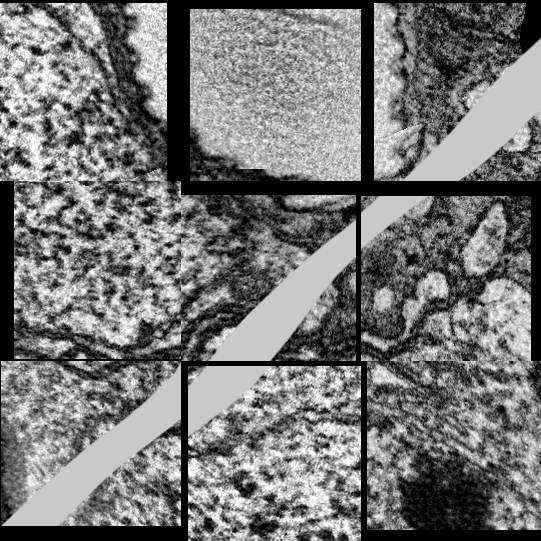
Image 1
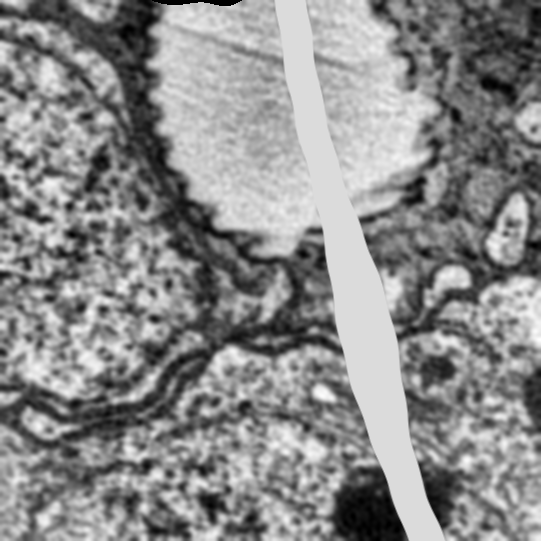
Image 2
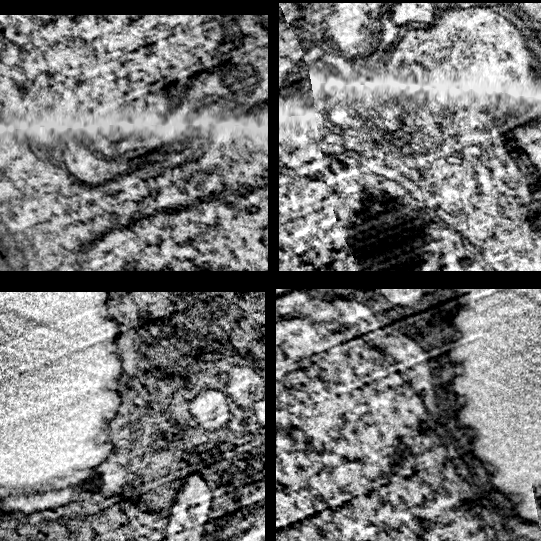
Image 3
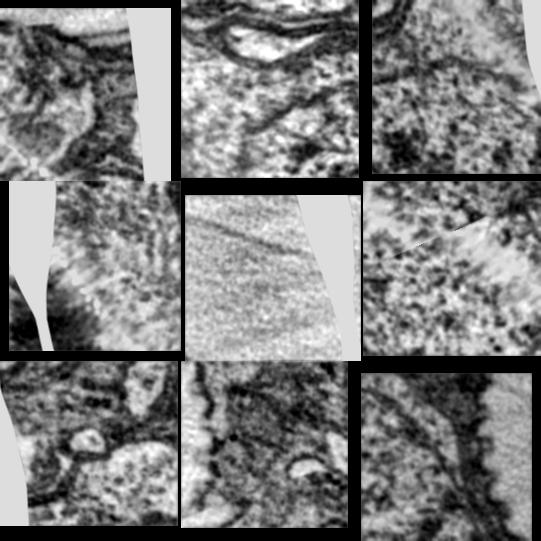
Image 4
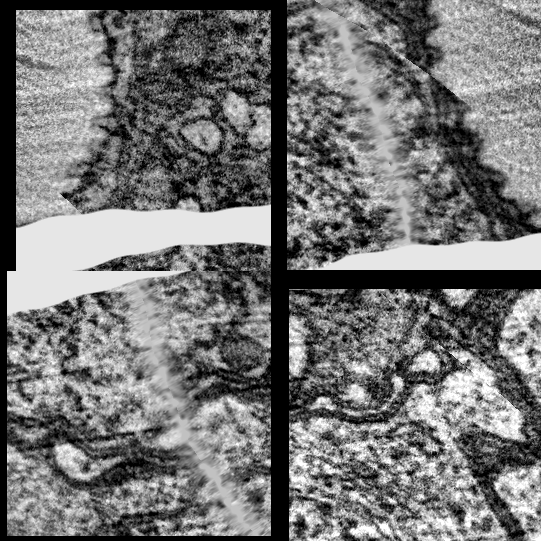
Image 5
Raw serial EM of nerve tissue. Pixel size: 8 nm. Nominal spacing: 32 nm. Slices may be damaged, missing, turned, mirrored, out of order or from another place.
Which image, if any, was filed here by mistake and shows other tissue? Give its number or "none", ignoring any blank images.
none

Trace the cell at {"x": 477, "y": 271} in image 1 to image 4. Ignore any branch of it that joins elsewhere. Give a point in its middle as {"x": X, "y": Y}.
{"x": 147, "y": 376}

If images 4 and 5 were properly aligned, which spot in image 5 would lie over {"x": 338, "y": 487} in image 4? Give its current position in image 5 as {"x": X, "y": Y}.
{"x": 190, "y": 166}

